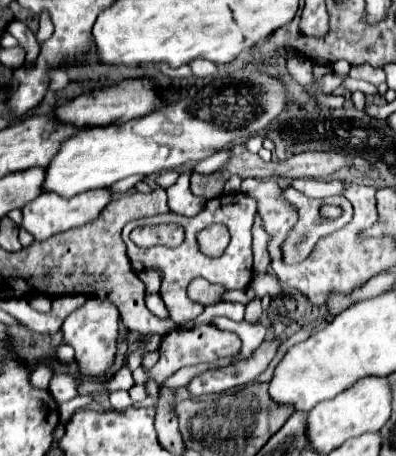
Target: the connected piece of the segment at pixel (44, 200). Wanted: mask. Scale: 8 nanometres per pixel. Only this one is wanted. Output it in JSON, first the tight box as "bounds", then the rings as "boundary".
{"bounds":[21,190,111,240],"boundary":[[[89,190],[89,192],[81,192],[73,198],[57,198],[57,194],[41,194],[37,196],[33,202],[29,202],[27,206],[23,206],[23,220],[21,226],[35,236],[35,240],[47,240],[53,234],[65,232],[69,228],[81,226],[85,222],[91,222],[93,218],[97,218],[97,212],[103,210],[105,204],[111,202],[111,192],[109,190]]]}

